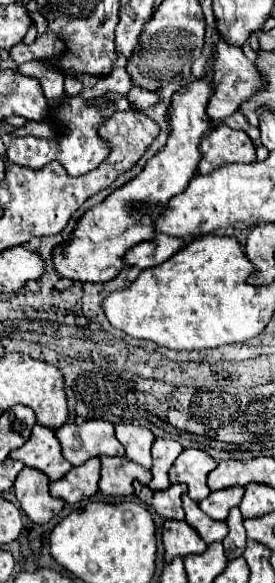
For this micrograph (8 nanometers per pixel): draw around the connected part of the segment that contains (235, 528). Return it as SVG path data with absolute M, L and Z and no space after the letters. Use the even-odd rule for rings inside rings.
M235 507L231 509L229 517L227 517L227 525L229 525L229 533L227 537L223 539L223 547L225 547L225 553L227 553L227 559L237 559L239 555L243 555L243 549L245 549L245 527L243 527L243 515L241 511Z

